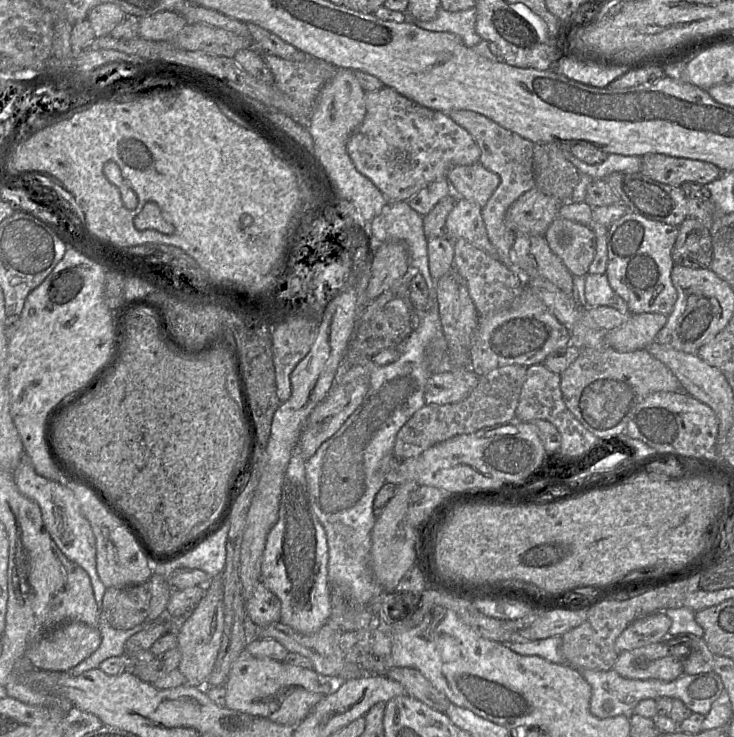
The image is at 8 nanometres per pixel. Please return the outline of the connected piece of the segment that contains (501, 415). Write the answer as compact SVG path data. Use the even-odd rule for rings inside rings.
M517 364L493 369L479 377L475 389L462 401L445 405L426 404L413 414L396 435L393 456L397 460L405 460L418 456L431 446L452 437L513 420L526 370L527 367Z

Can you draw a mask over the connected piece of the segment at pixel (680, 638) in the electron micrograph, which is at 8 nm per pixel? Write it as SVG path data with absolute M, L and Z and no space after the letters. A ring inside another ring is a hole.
M682 633L664 639L670 645L686 644L690 653L684 660L684 674L699 674L713 671L715 655L709 649L703 638L691 633Z

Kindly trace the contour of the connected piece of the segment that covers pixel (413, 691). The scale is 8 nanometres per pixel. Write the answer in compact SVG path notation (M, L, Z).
M394 667L389 669L385 675L399 682L407 694L434 710L444 713L451 704L451 701L415 668Z

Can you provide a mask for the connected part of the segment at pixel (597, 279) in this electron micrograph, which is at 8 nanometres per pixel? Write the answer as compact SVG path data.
M606 274L585 276L585 307L609 306L623 314L629 313L627 303L611 288Z

